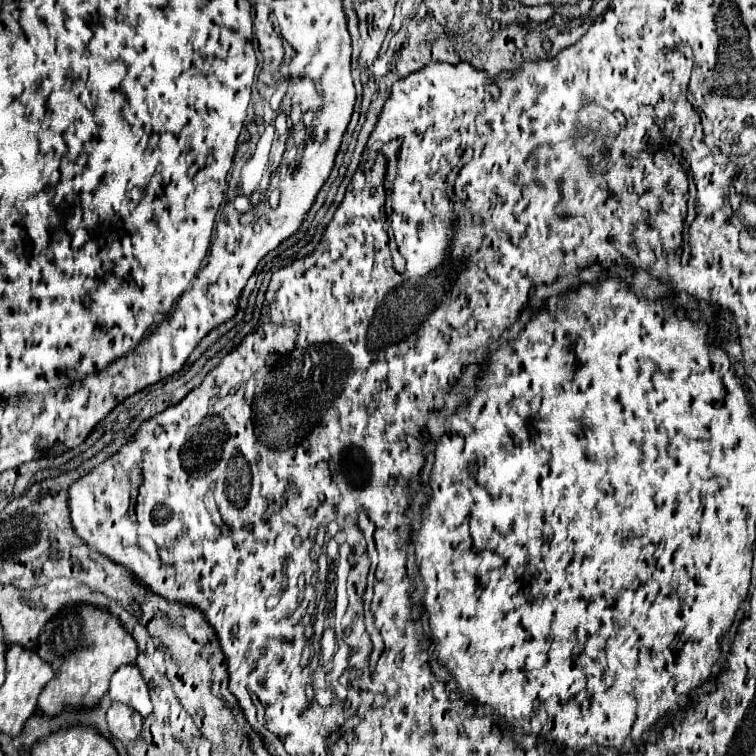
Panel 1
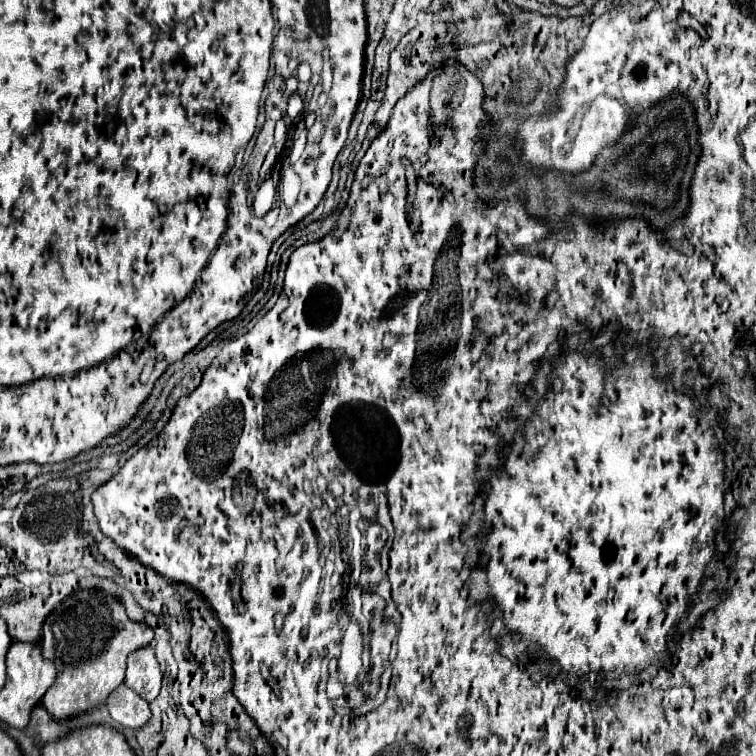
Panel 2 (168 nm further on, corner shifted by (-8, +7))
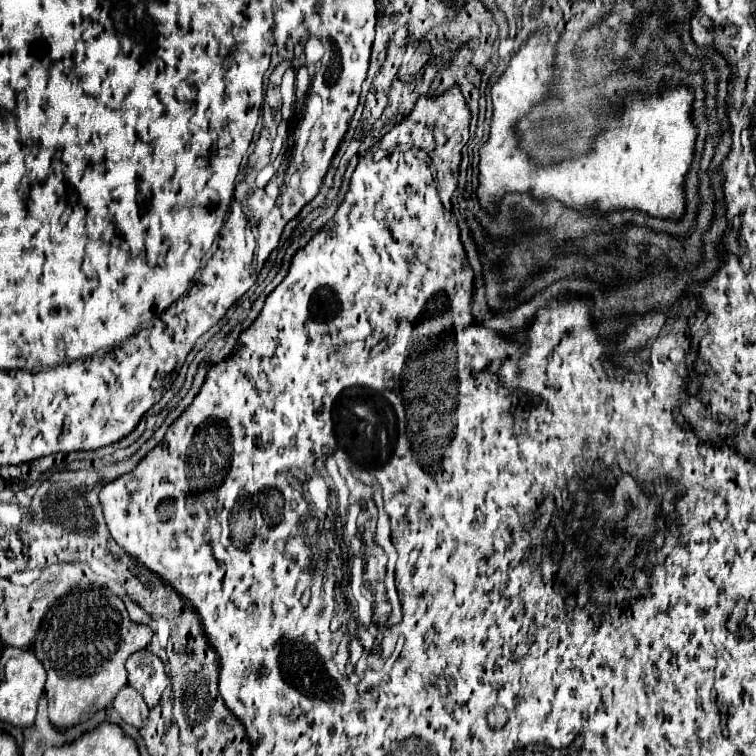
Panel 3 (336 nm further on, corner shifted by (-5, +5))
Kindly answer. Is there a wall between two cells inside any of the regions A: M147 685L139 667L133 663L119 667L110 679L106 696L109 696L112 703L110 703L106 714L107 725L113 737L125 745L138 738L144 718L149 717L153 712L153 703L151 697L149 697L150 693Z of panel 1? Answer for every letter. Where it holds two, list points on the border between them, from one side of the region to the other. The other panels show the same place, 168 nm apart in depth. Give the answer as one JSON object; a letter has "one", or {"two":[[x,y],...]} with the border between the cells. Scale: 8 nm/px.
{"A":{"two":[[112,702],[119,701],[128,704],[144,717]]}}

